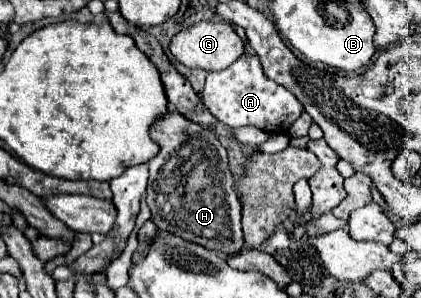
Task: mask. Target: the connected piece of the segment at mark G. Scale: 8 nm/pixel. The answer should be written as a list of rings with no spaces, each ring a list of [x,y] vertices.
[[[200,21],[194,25],[188,25],[170,41],[170,53],[186,67],[190,69],[206,69],[216,71],[232,65],[242,53],[244,53],[244,41],[236,35],[234,27],[224,21]]]

